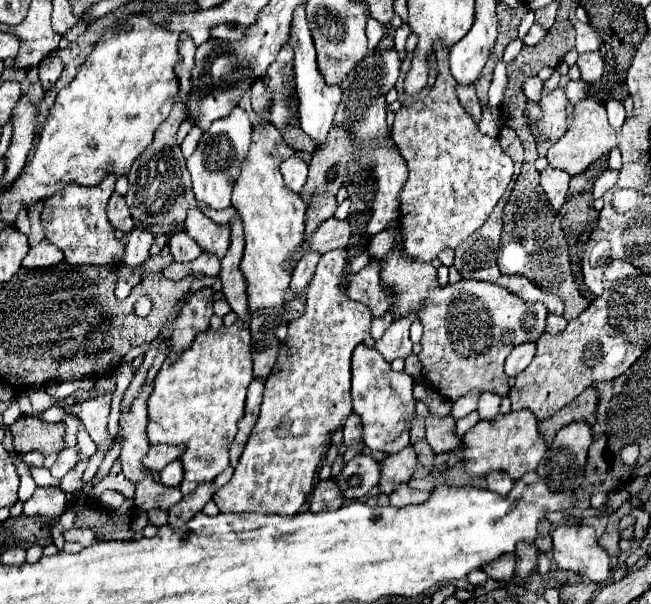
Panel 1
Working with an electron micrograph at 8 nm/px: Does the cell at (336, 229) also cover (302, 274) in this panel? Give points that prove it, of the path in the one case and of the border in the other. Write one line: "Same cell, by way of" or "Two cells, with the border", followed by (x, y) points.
Two cells, with the border (295, 261), (299, 261), (302, 258), (302, 253), (304, 253), (306, 249), (316, 250), (317, 252), (320, 252), (322, 255)

